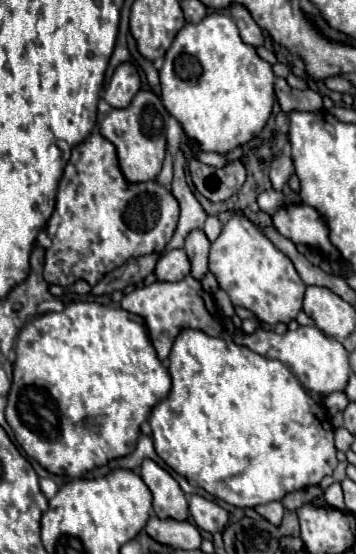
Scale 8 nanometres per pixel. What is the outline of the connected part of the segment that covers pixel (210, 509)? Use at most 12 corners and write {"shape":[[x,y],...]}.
{"shape":[[191,496],[189,512],[205,532],[223,532],[227,512],[203,496]]}

